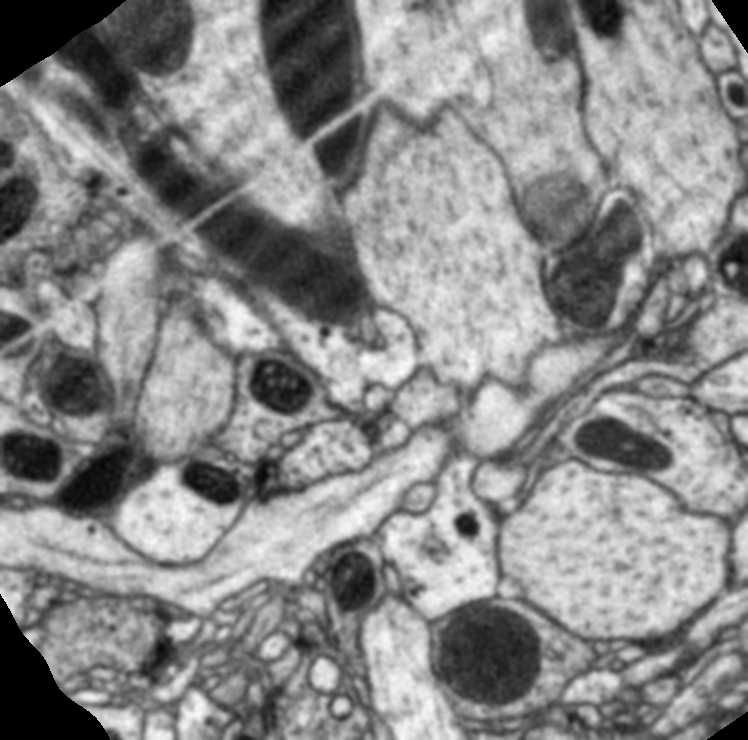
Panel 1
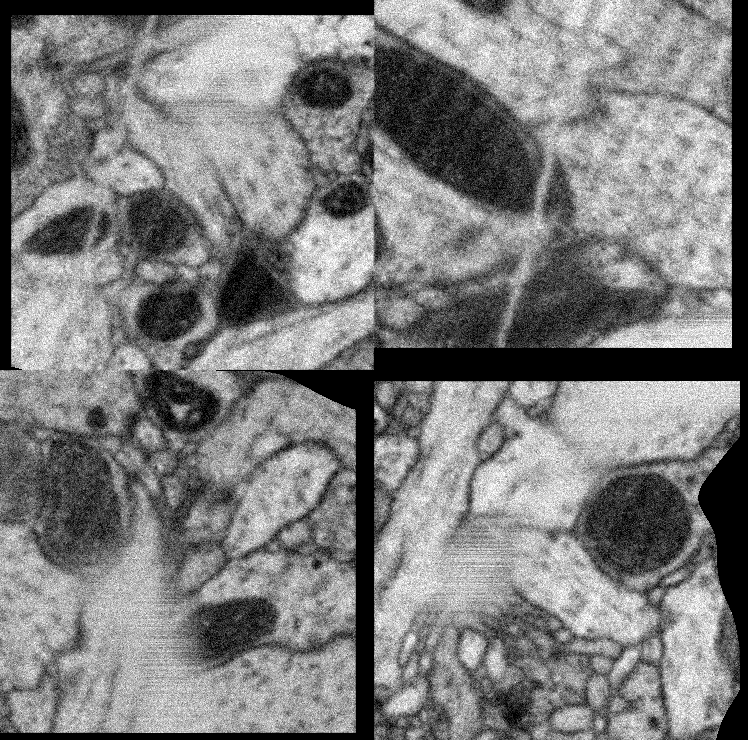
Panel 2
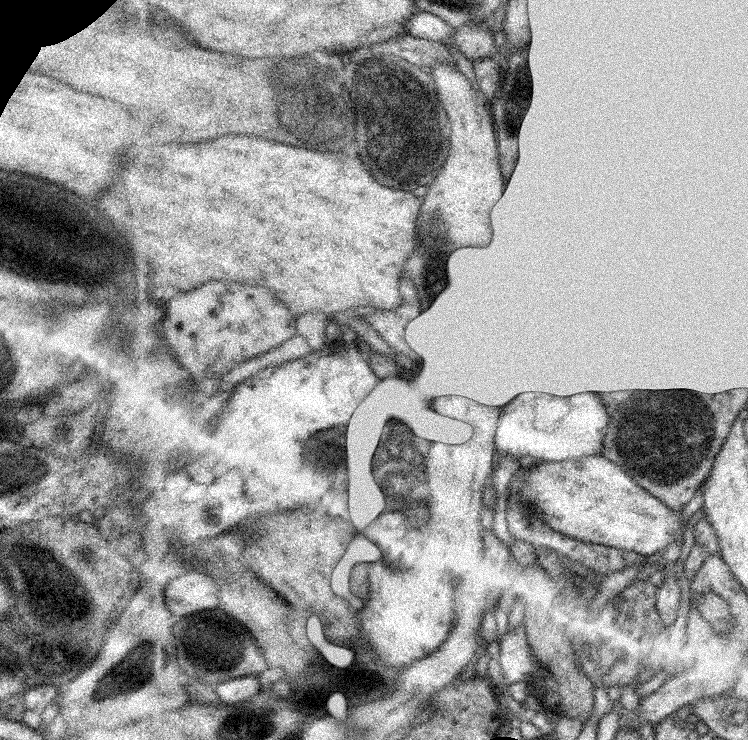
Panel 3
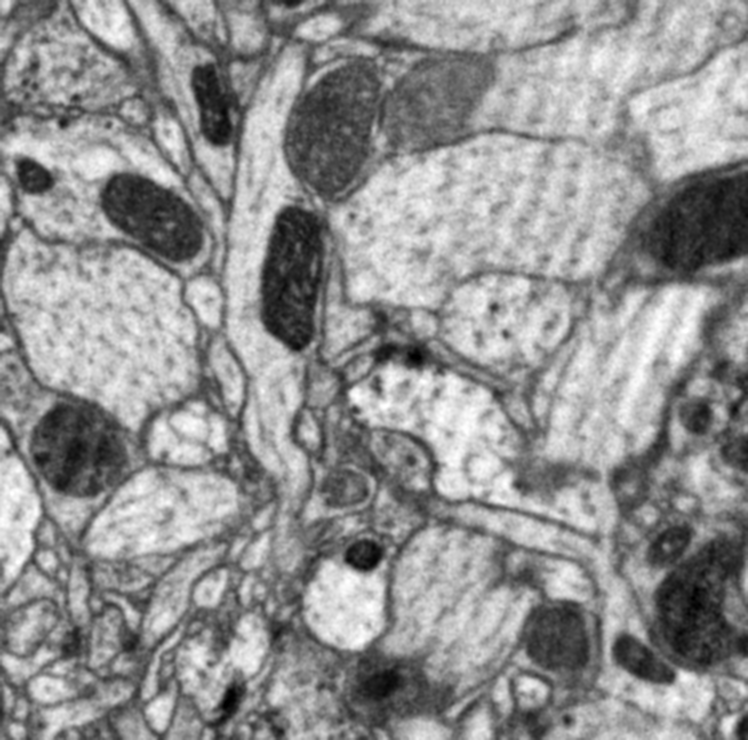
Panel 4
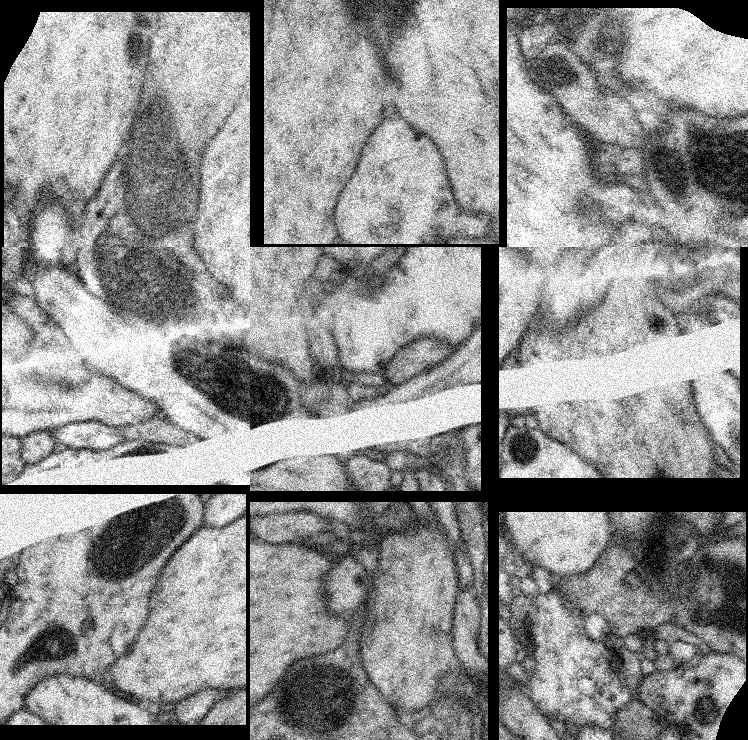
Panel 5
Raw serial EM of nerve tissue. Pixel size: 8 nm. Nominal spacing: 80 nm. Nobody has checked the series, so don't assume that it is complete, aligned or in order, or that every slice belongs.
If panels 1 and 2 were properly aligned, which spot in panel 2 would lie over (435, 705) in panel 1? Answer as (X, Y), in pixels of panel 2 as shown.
(629, 595)

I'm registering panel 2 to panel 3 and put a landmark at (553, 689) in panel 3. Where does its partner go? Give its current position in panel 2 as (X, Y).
(447, 729)

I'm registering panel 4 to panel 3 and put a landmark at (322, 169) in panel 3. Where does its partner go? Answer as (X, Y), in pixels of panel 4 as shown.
(409, 171)

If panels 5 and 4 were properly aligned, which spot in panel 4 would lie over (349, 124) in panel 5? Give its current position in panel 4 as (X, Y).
(553, 250)

